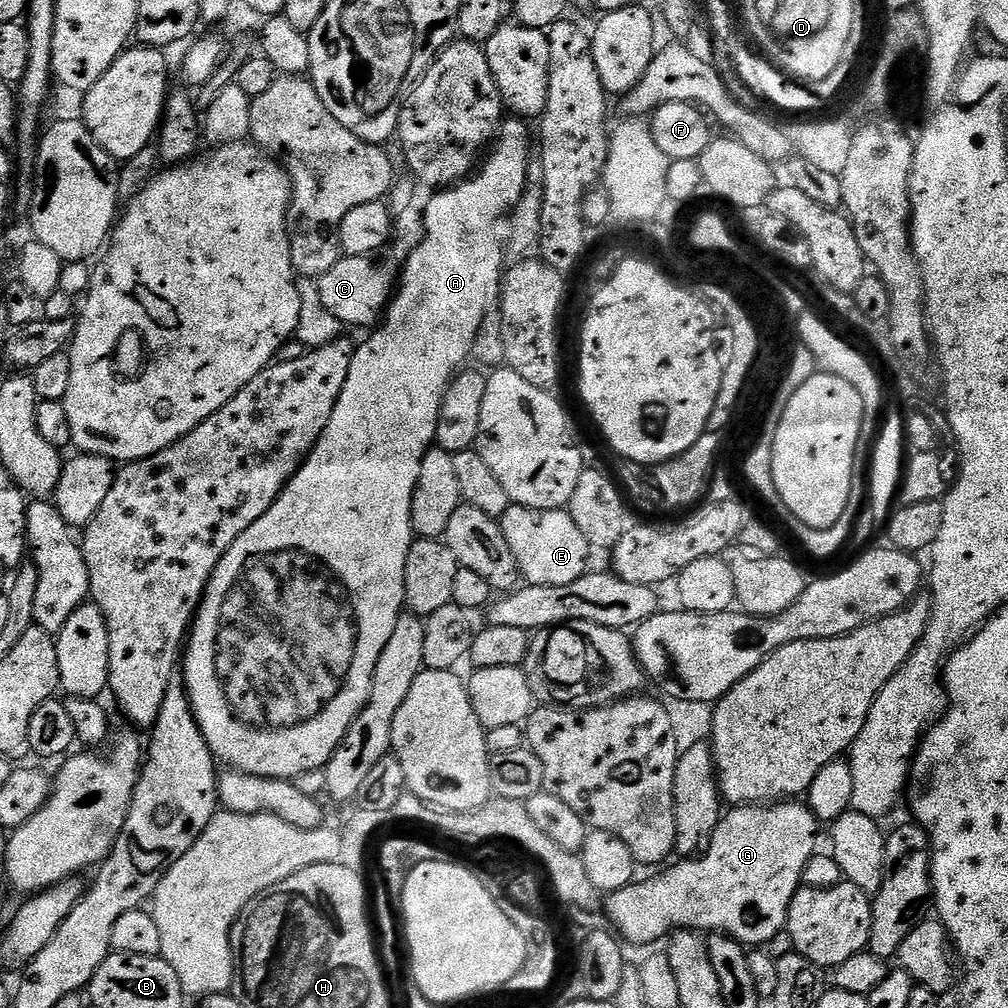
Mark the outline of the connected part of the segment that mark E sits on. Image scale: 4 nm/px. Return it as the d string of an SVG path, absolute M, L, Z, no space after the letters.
M512 504L498 523L504 531L506 542L510 542L510 550L518 562L521 577L529 585L566 586L588 572L587 554L590 545L586 542L586 538L582 538L582 530L574 526L574 518L568 515L567 511L543 512L537 508L524 508L521 504Z

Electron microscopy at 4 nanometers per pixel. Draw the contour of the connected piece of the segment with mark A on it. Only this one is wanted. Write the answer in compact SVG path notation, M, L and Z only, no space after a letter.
M520 118L505 119L500 125L498 139L491 145L490 151L483 157L482 163L473 171L471 177L437 191L433 195L436 197L425 206L424 210L422 208L424 226L422 224L420 241L407 253L408 261L404 264L404 273L401 276L399 273L394 295L388 301L382 319L367 333L368 341L364 345L361 343L352 355L348 377L342 386L342 394L338 394L334 414L330 414L330 422L326 422L326 430L322 430L318 442L312 447L312 453L304 459L304 463L288 481L287 486L280 491L280 497L272 503L270 510L266 510L266 514L262 514L258 522L251 524L230 545L208 580L204 599L201 600L190 625L186 651L182 656L182 671L184 685L188 687L188 697L198 726L213 756L221 765L228 764L224 766L229 769L245 772L251 776L291 781L307 772L323 769L336 747L342 742L346 730L350 730L354 718L358 718L358 714L370 698L378 658L382 658L382 650L386 650L386 642L390 642L394 626L398 626L398 618L406 608L404 602L406 558L410 554L410 546L414 539L412 499L418 474L422 470L422 458L429 448L436 444L439 410L443 398L458 370L469 363L479 328L490 313L494 297L502 287L506 271L506 263L504 264L506 236L503 231L500 233L500 219L504 220L512 212L530 184L528 151L531 148L533 151L534 140L533 137L532 140L528 137L528 128L524 124L527 123Z

